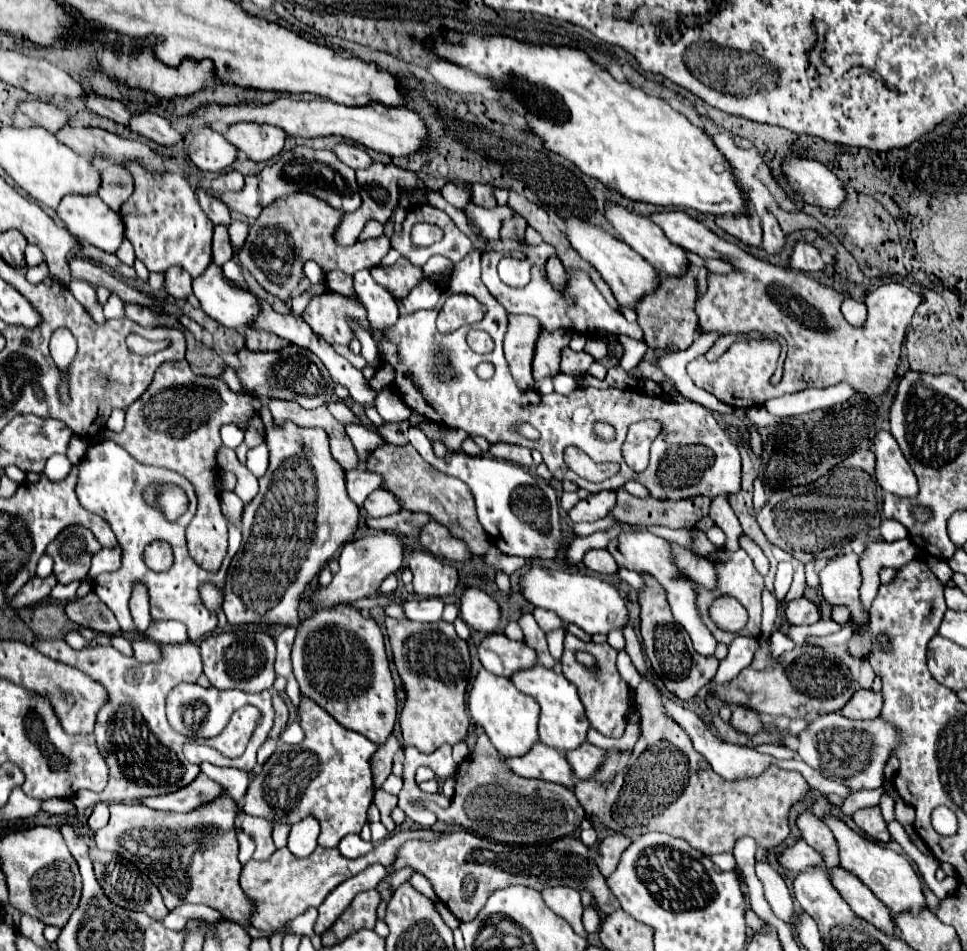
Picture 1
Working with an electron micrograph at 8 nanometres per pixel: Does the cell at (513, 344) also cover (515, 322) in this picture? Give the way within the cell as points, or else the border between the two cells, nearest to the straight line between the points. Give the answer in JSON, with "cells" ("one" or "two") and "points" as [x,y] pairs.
{"cells":"one","points":[[518,333]]}

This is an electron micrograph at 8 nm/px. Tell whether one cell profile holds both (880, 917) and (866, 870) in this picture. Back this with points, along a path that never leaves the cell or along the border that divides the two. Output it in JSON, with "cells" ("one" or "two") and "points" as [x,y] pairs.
{"cells":"two","points":[[839,864],[848,869],[849,872],[852,872],[853,876],[859,877],[860,881],[863,881],[874,892],[874,895],[886,905],[892,914]]}

